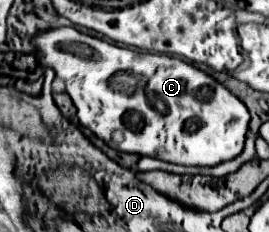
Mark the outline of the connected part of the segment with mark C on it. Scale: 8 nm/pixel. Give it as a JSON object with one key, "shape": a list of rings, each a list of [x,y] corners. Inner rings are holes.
{"shape":[[[72,27],[38,31],[30,43],[36,51],[38,63],[42,67],[50,67],[56,77],[64,81],[66,93],[78,111],[76,115],[80,123],[96,137],[106,141],[112,149],[148,155],[176,165],[212,167],[236,157],[244,147],[250,121],[244,103],[238,101],[222,83],[182,59],[120,47]],[[114,133],[122,133],[122,139],[114,139]]]}

